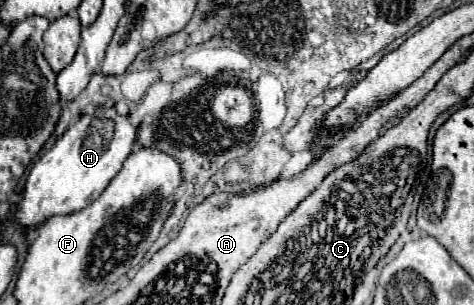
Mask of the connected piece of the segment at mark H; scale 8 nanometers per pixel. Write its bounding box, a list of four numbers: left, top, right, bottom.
[16,107,138,229]

